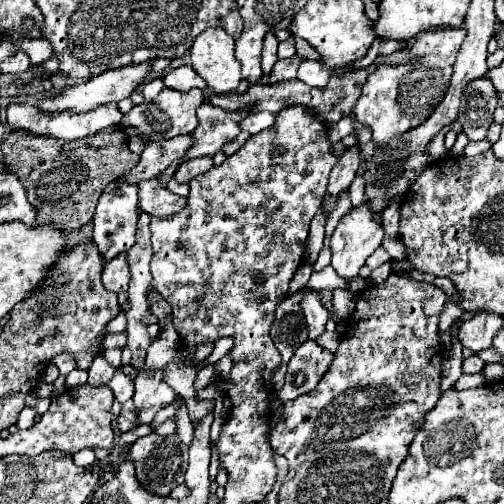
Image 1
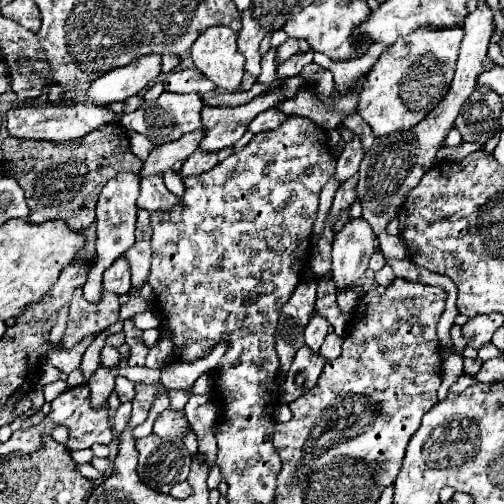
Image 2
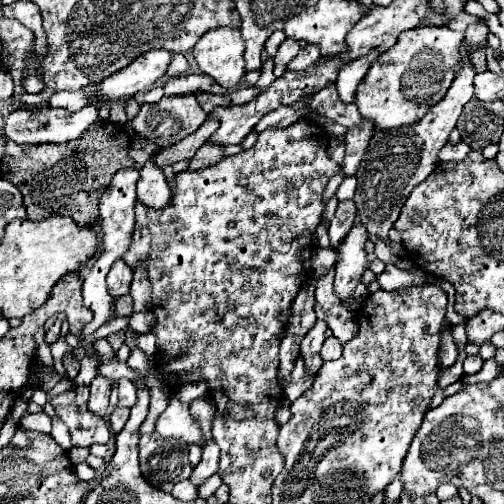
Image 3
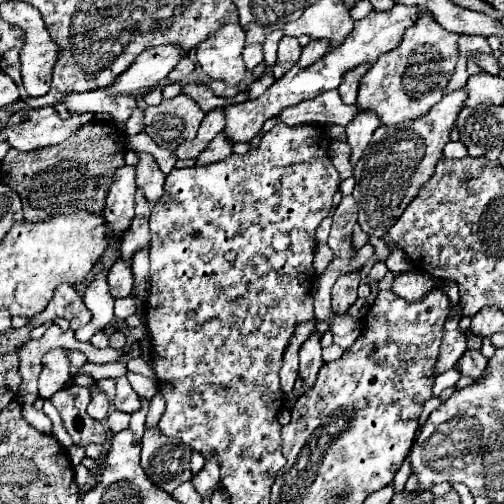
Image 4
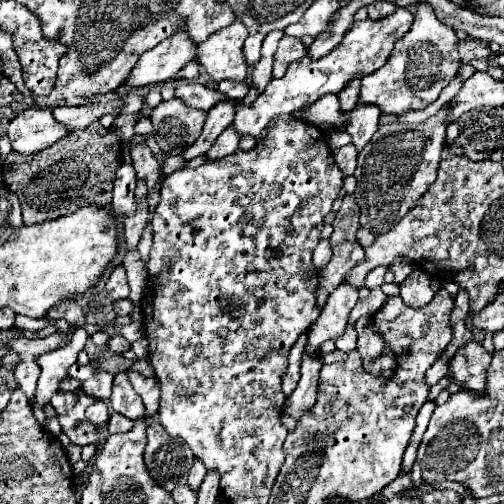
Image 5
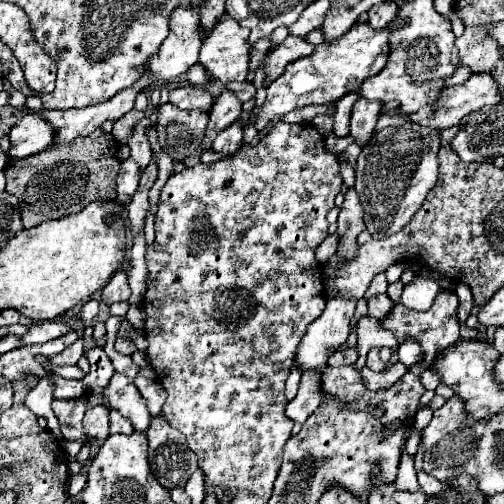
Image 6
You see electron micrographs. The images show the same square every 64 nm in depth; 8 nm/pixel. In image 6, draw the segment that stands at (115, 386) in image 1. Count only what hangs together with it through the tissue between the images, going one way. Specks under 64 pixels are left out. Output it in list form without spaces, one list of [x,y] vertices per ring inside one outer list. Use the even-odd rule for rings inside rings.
[[[114,372],[104,390],[104,396],[110,408],[116,408],[122,416],[126,416],[132,422],[134,430],[142,434],[148,432],[148,424],[152,416],[148,412],[146,400],[140,396],[138,388],[132,384],[130,378],[126,378],[122,372]]]

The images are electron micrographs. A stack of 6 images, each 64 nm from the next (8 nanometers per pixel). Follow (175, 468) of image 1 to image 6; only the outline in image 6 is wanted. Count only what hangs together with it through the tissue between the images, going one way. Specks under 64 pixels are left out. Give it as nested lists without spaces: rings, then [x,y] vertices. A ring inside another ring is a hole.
[[[162,412],[152,418],[148,430],[148,444],[148,460],[156,480],[168,490],[178,486],[184,488],[188,476],[196,472],[198,460],[196,454],[188,448],[184,434],[172,428]]]

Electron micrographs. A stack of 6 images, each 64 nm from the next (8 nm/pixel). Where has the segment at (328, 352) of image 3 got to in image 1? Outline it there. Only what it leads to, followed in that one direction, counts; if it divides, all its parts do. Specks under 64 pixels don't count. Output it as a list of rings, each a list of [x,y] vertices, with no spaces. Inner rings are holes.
[[[324,332],[316,342],[318,342],[318,346],[326,348],[328,352],[336,352],[338,344],[340,344],[340,334],[338,332]]]

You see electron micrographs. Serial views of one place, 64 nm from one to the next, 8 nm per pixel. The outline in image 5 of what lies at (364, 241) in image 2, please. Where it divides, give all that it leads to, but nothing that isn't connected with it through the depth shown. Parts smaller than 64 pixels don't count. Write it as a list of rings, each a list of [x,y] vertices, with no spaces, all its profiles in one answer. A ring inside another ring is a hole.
[[[340,284],[330,296],[328,302],[318,316],[318,320],[308,330],[308,352],[310,356],[320,356],[320,346],[326,340],[338,340],[344,334],[344,328],[348,324],[350,310],[358,302],[358,290],[350,284]]]

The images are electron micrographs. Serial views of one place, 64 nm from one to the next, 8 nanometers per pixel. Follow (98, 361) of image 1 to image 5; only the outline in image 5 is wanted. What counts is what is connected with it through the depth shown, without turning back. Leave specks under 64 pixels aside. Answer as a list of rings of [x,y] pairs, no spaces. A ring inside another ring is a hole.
[[[96,400],[94,406],[90,406],[86,410],[86,416],[88,416],[90,424],[94,424],[96,428],[104,428],[108,422],[108,406],[102,400]]]

